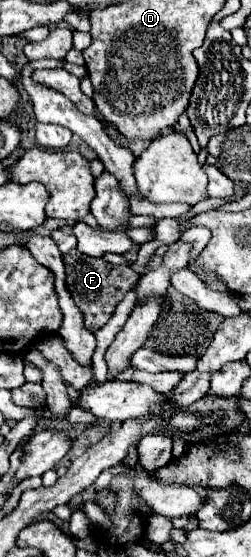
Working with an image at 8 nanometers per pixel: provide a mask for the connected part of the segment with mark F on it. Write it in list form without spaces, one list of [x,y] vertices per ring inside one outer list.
[[[79,250],[63,254],[63,262],[67,268],[67,288],[73,294],[73,300],[79,306],[79,310],[85,314],[85,326],[91,332],[97,332],[101,326],[109,322],[109,318],[115,312],[117,300],[121,302],[125,292],[139,280],[139,274],[135,274],[129,266],[113,266],[103,258],[91,258],[81,254]]]

